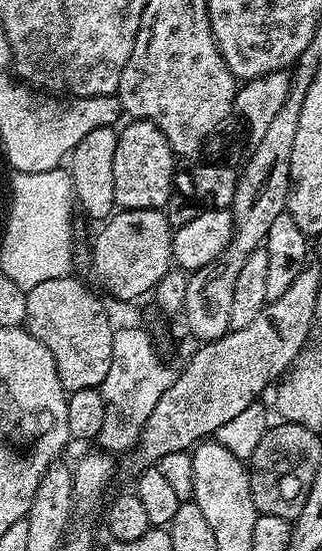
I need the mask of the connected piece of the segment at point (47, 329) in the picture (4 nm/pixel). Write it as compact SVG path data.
M73 274L56 277L52 281L43 281L41 285L27 290L27 317L25 328L52 353L52 361L56 361L56 373L67 393L80 389L101 388L104 377L108 377L108 368L112 365L112 337L115 324L110 324L110 315L102 308L102 303Z

